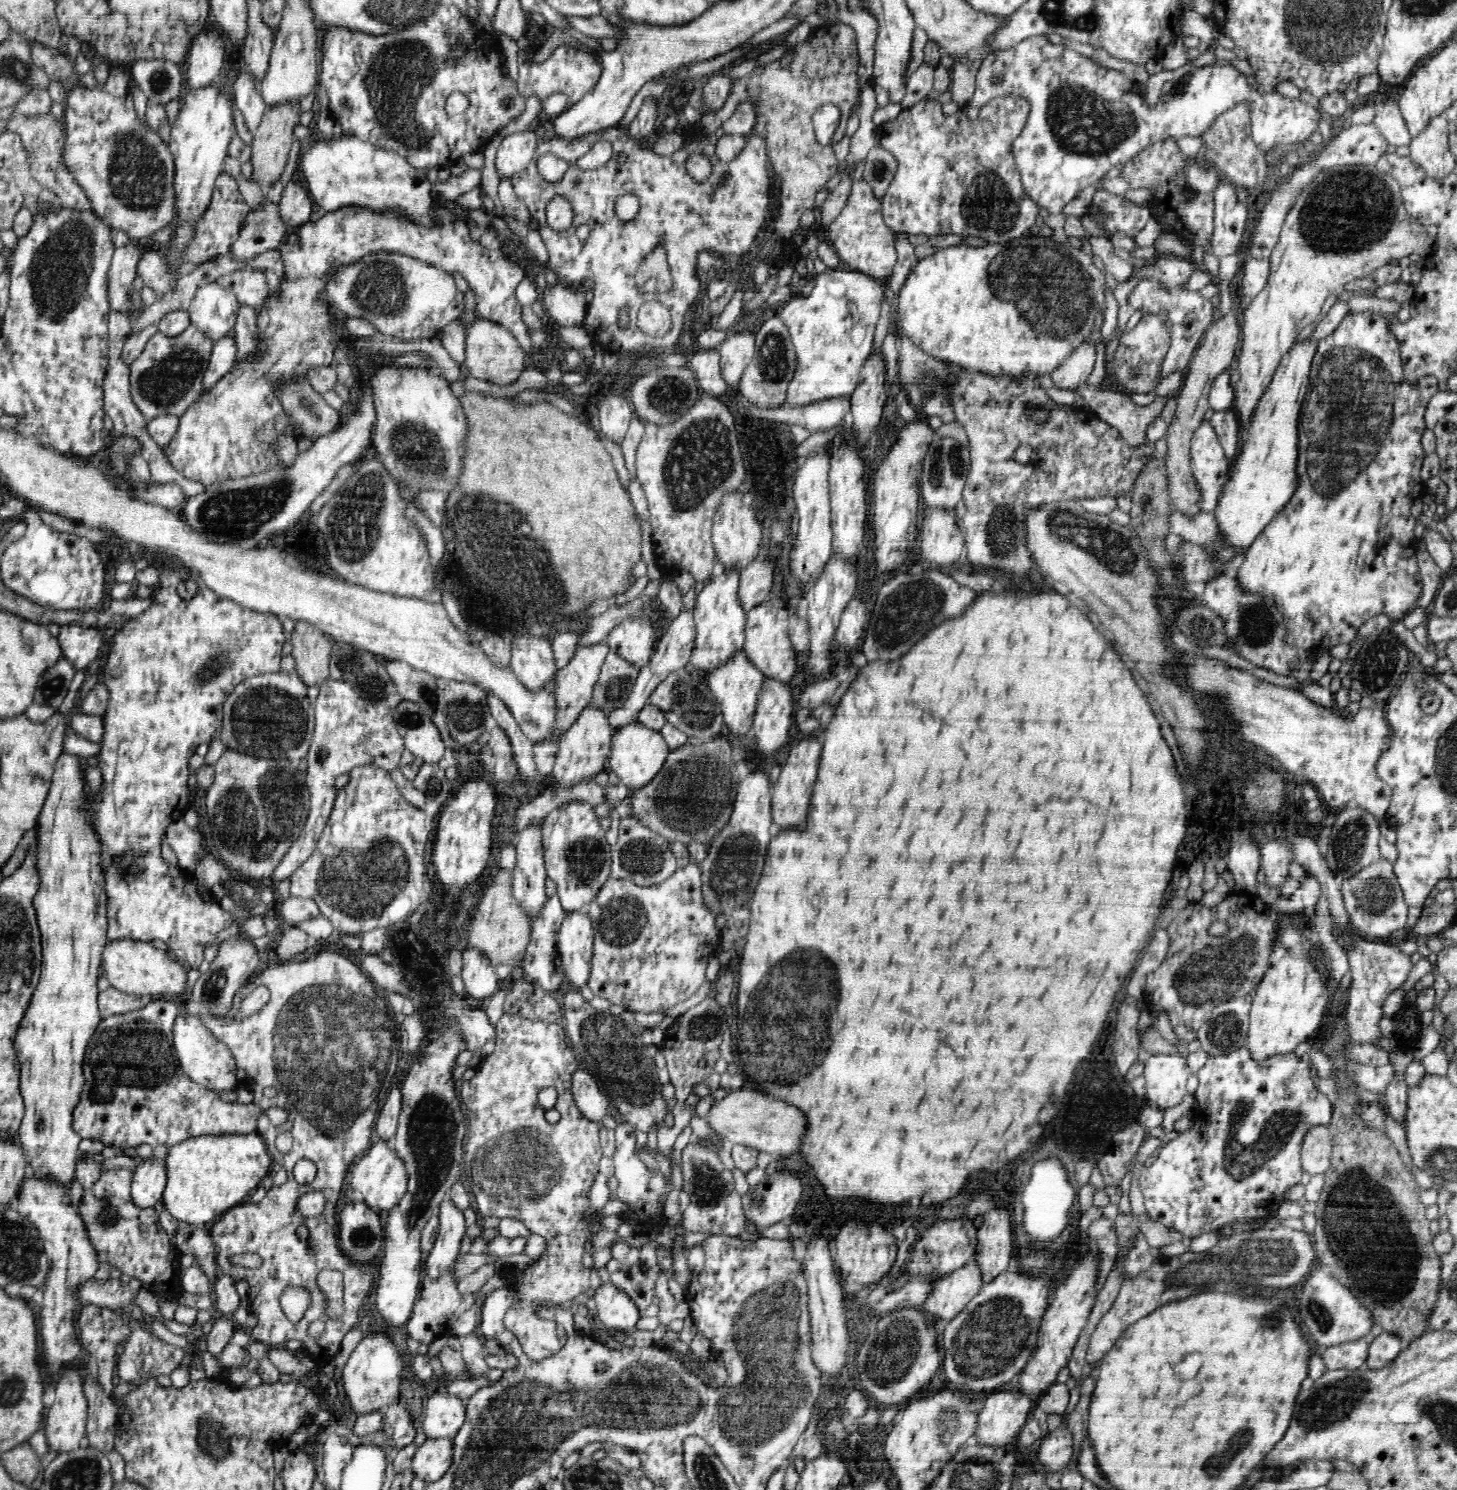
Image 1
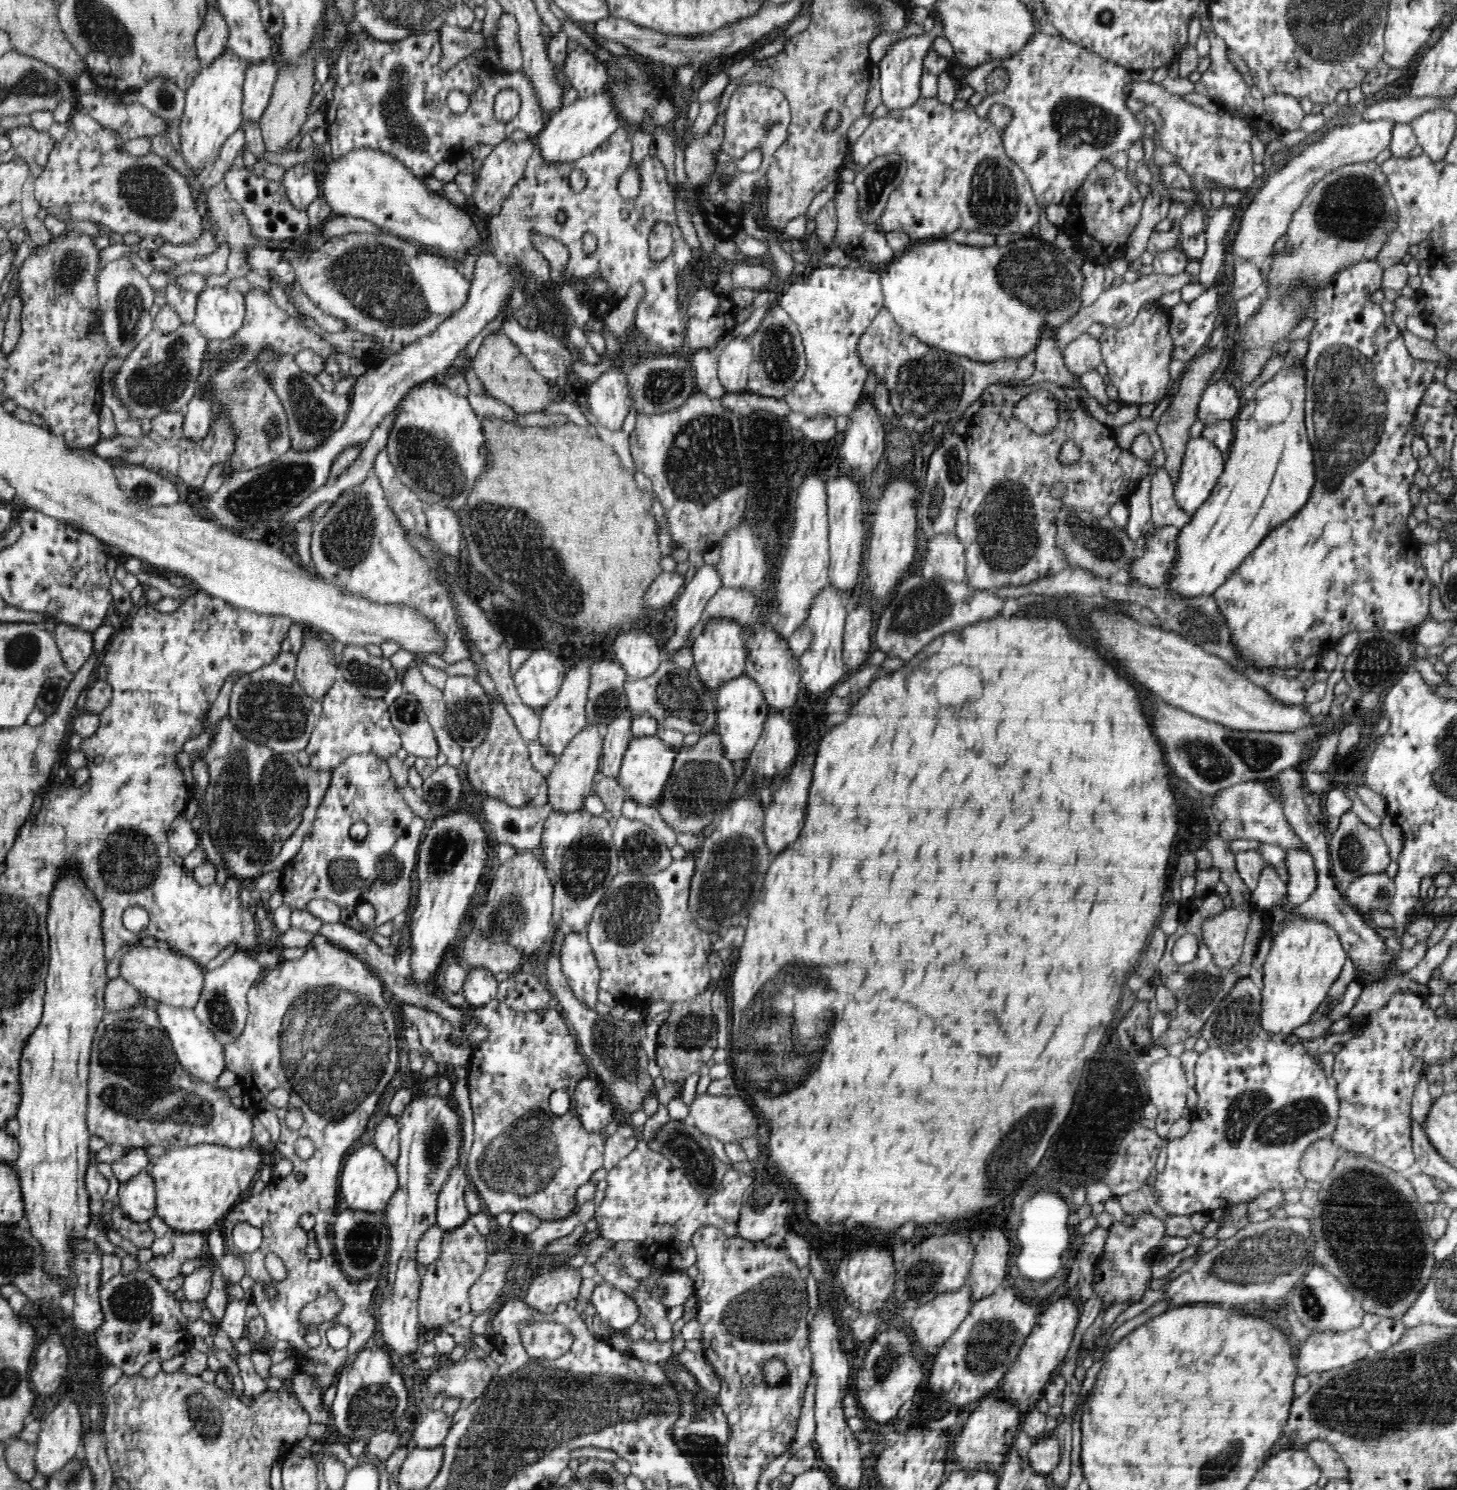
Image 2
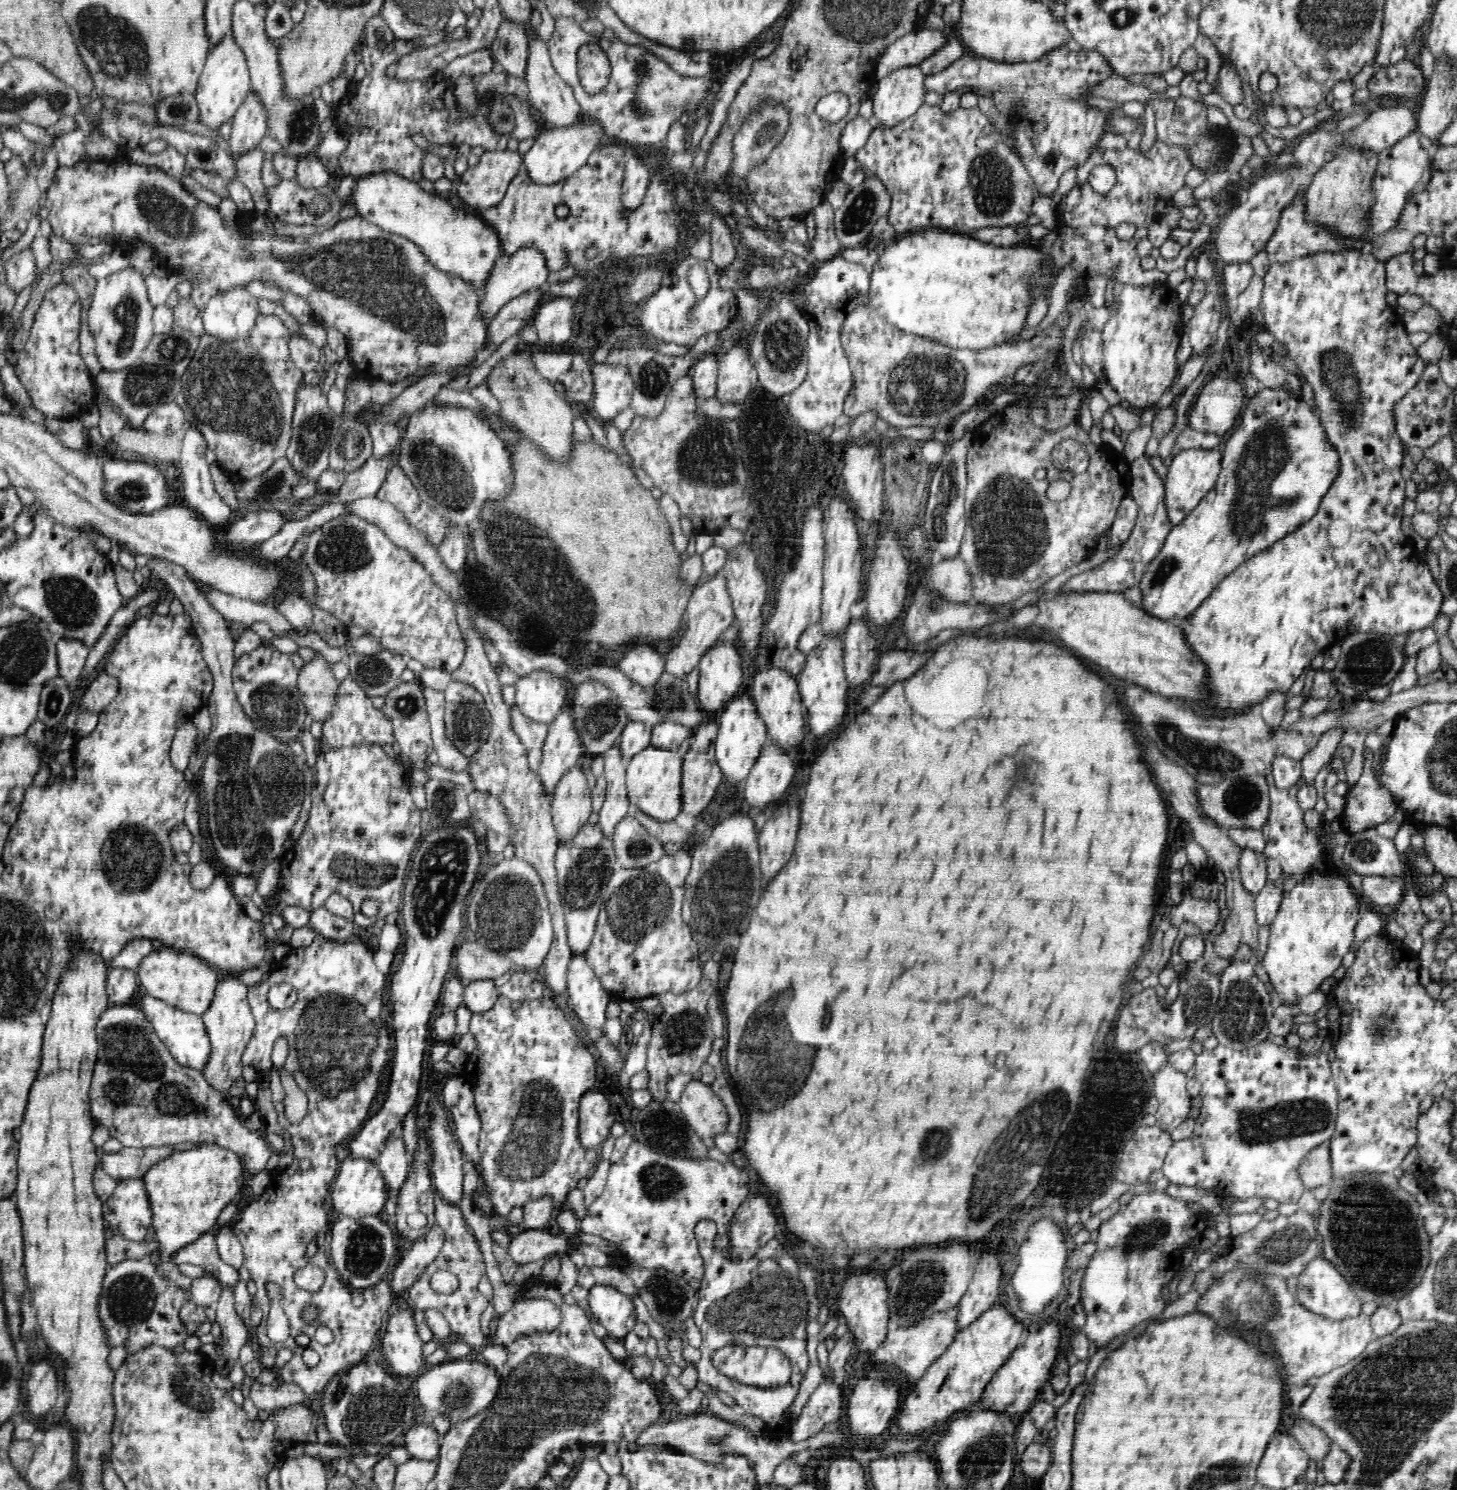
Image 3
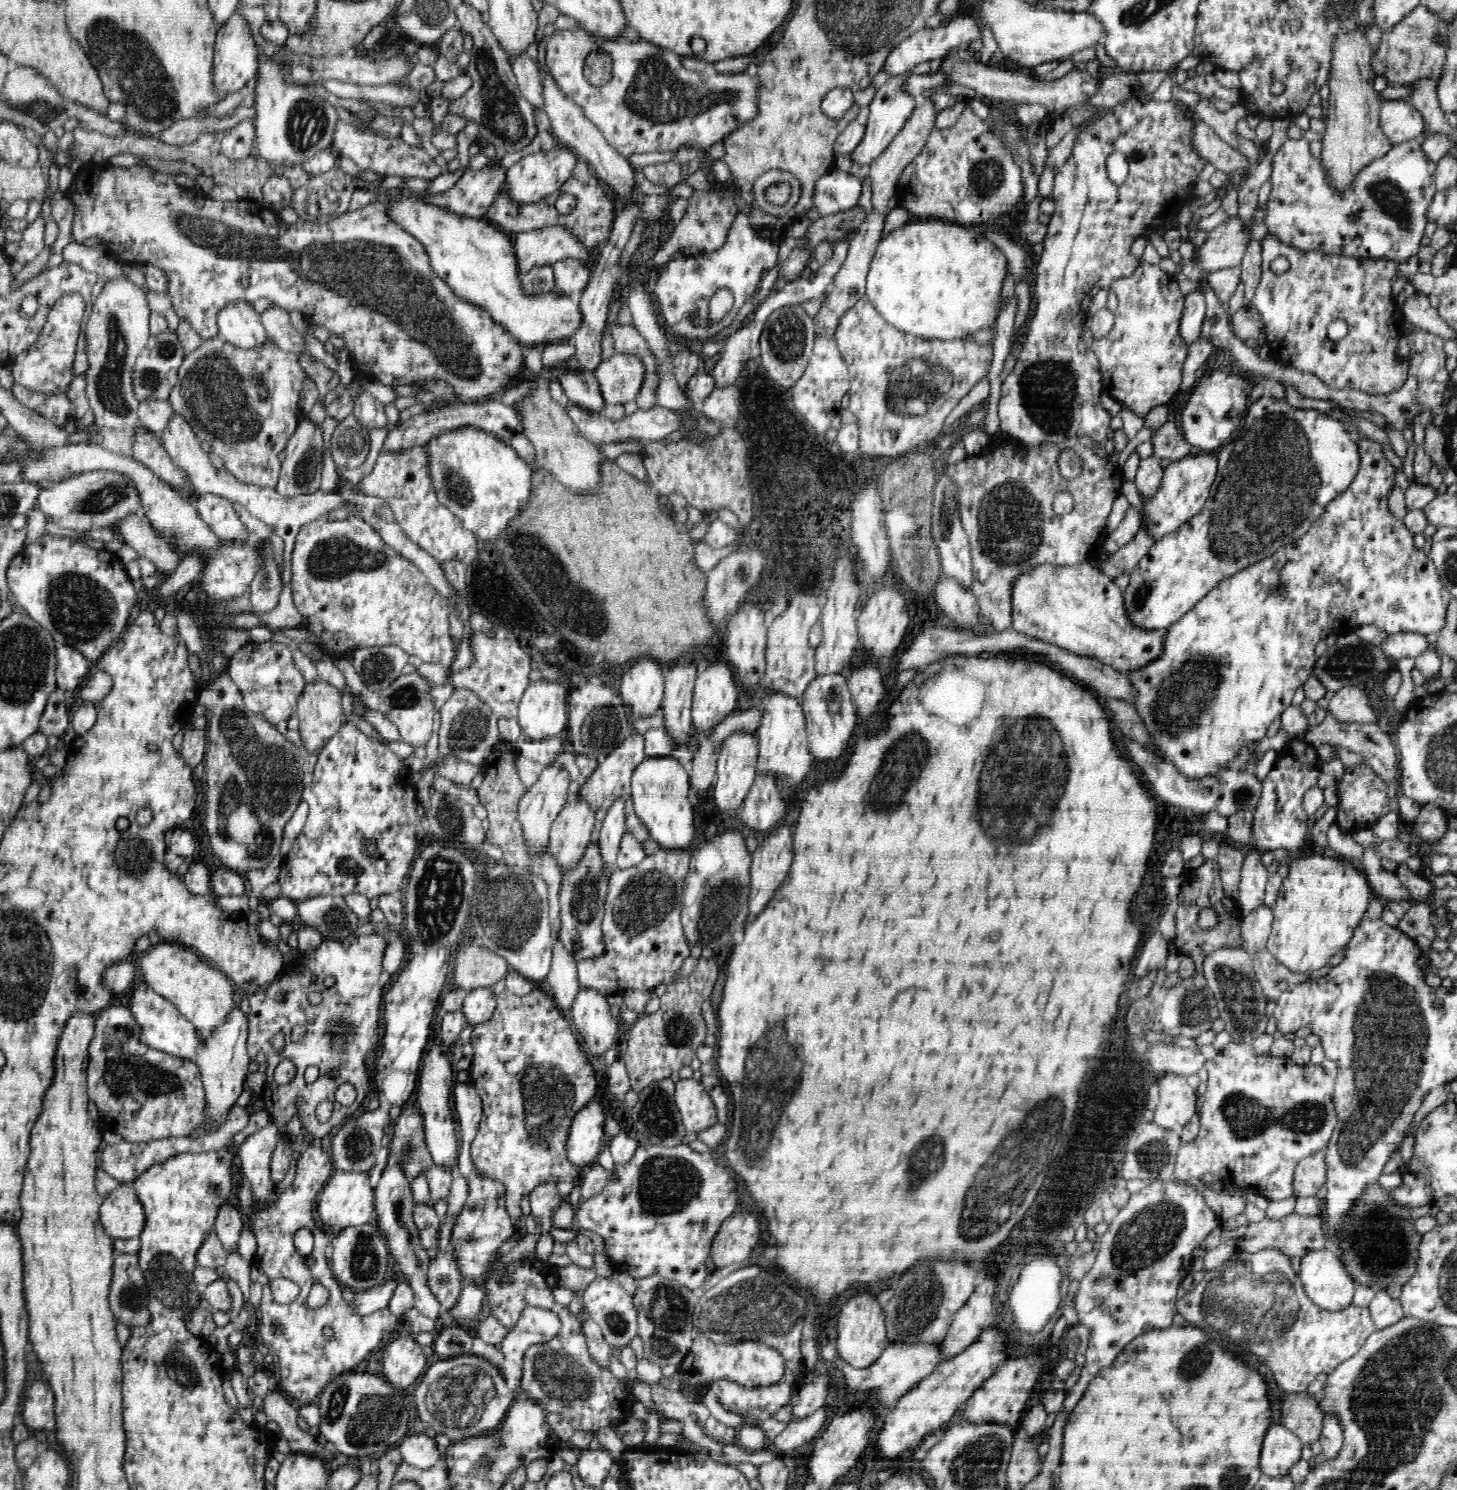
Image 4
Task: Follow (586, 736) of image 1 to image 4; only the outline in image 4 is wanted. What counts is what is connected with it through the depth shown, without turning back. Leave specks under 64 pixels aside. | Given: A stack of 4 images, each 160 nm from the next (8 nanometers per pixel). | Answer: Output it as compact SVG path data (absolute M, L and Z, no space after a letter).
M577 795L574 800L566 801L556 816L550 828L547 850L552 853L552 858L562 874L576 870L582 862L587 844L592 842L590 837L596 824L594 815L588 801Z

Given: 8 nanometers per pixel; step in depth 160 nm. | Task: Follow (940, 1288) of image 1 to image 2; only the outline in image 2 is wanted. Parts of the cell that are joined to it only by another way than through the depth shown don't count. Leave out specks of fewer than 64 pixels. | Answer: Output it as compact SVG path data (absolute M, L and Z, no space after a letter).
M969 1283L963 1284L959 1290L948 1295L940 1295L938 1299L917 1308L910 1320L914 1340L926 1354L936 1354L959 1324L969 1313Z

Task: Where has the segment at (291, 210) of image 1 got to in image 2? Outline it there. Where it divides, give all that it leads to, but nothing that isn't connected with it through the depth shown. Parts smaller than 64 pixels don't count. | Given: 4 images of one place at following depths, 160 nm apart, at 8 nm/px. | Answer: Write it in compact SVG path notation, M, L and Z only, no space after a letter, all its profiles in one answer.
M298 163L290 167L281 181L290 203L298 210L306 211L318 197L319 181L308 164Z

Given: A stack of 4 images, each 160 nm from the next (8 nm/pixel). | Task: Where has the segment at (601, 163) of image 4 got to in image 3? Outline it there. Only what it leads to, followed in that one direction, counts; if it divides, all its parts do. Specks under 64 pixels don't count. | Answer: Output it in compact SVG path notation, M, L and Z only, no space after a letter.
M528 26L524 28L524 34L527 35L527 41L530 45L528 49L527 64L527 86L532 105L541 112L544 127L560 130L563 128L576 127L580 125L585 118L582 117L582 108L574 97L573 90L557 75L553 68L551 57L548 52L547 42L542 41L533 28Z

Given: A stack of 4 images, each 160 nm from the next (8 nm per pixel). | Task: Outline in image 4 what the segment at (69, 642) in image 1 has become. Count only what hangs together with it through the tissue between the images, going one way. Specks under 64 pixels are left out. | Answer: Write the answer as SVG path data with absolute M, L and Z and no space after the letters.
M66 645L56 646L55 657L58 688L63 688L64 691L80 688L86 675L94 669L92 662L80 651Z

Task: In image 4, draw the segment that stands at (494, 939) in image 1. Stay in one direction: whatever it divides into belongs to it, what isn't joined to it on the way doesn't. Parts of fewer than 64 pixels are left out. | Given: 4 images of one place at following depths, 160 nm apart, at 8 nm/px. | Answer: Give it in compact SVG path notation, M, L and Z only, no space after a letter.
M484 945L464 946L458 950L456 956L456 986L470 992L474 989L492 987L495 982L504 978L510 966L507 964L506 959L497 955L494 951L486 950Z

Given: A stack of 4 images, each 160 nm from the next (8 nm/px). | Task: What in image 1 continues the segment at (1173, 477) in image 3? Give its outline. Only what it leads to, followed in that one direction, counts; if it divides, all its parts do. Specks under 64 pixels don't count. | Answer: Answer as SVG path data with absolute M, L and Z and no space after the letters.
M1203 420L1191 440L1190 468L1200 497L1197 506L1204 512L1213 511L1221 489L1228 480L1231 461L1217 438L1212 423Z

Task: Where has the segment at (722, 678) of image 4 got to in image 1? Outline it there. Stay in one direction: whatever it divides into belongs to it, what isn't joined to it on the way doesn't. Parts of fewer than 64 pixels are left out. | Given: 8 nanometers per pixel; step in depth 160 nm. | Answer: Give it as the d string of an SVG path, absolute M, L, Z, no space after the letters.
M722 572L718 576L714 576L696 597L694 606L695 646L690 662L702 674L710 673L720 666L724 666L728 660L732 660L744 648L747 613L737 600L739 581L738 573Z

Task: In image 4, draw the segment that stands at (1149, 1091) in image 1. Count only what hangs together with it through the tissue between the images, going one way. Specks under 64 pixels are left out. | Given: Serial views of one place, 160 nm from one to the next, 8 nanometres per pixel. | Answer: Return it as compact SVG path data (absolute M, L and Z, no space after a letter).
M1168 1072L1160 1074L1156 1082L1159 1103L1156 1110L1153 1110L1153 1121L1179 1134L1195 1114L1197 1104L1197 1094L1188 1085L1187 1079L1187 1073Z

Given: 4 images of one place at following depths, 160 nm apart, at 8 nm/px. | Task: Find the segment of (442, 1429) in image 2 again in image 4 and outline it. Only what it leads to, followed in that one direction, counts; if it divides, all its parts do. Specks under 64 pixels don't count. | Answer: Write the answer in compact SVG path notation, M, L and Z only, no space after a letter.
M424 1432L405 1435L399 1450L404 1463L414 1465L420 1469L429 1469L440 1459L436 1441Z

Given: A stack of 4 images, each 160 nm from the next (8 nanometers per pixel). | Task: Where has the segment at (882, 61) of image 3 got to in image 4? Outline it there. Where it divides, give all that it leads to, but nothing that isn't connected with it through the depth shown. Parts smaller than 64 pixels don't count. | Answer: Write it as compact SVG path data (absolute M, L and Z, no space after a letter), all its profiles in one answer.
M957 14L939 27L928 28L925 26L923 31L915 32L914 35L908 37L908 40L904 40L903 43L896 45L895 50L888 56L888 62L884 64L883 70L892 76L911 73L915 67L924 62L946 57L946 54L952 48L960 47L966 42L971 43L976 39L981 39L981 31L979 24L972 17L964 17Z

